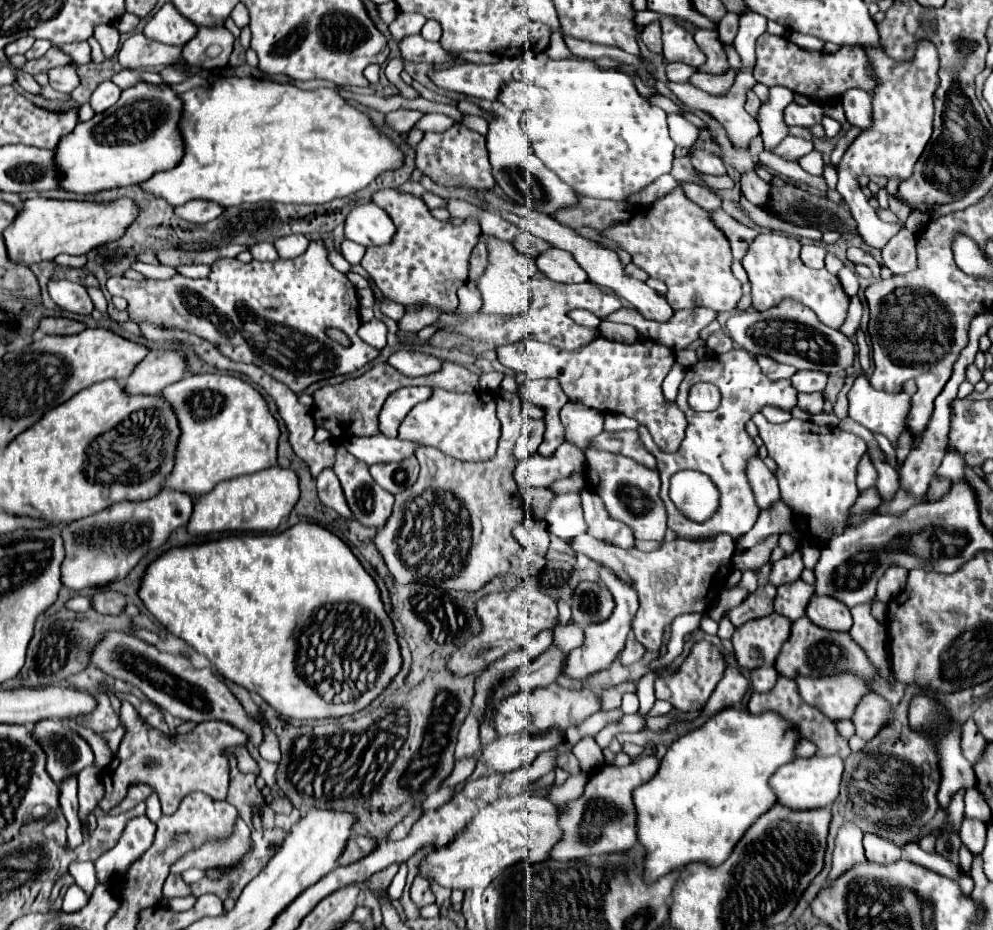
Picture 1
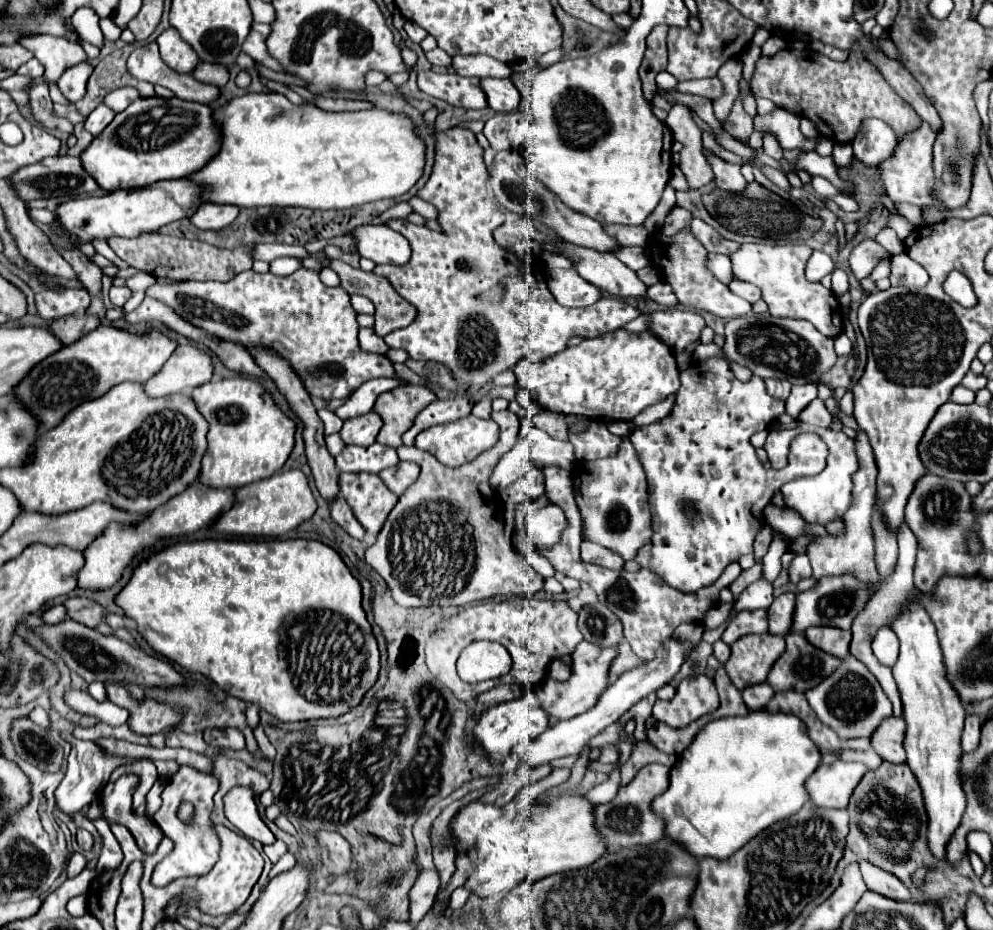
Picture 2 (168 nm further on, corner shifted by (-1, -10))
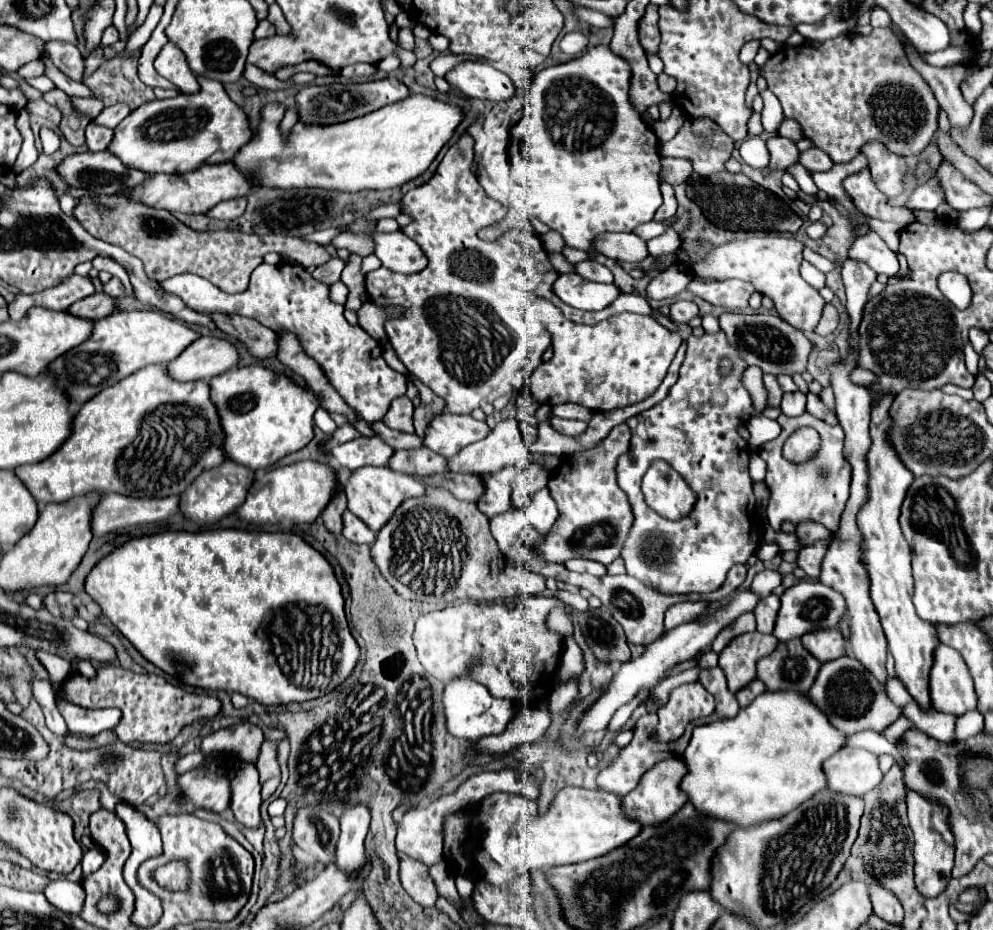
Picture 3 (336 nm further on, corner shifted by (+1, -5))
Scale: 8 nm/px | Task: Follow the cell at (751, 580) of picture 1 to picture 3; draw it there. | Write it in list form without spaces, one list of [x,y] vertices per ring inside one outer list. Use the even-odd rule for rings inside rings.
[[[803,413],[801,417],[785,417],[781,415],[779,419],[781,425],[781,435],[769,443],[765,443],[759,449],[759,455],[767,461],[767,477],[765,483],[771,489],[771,497],[769,497],[769,507],[767,507],[767,519],[770,526],[775,531],[780,531],[781,521],[793,521],[793,523],[801,523],[801,521],[817,521],[825,527],[829,527],[831,531],[837,531],[841,513],[845,509],[847,497],[849,497],[849,483],[851,483],[851,469],[849,463],[843,457],[843,429],[839,425],[827,425],[825,421]],[[803,425],[815,427],[821,435],[821,451],[819,457],[805,463],[805,465],[793,465],[787,459],[783,459],[781,455],[781,447],[783,441],[793,433],[793,429],[799,429]]]

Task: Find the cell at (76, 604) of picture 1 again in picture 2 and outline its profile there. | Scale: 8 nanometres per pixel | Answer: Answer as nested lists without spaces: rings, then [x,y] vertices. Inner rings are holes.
[[[51,606],[49,610],[43,612],[43,622],[45,624],[57,624],[61,620],[67,618],[67,612],[63,610],[63,606]]]

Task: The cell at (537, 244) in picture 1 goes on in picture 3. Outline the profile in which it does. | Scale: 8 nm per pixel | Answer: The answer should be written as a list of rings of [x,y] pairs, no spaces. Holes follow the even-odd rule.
[[[579,261],[573,265],[573,269],[585,279],[593,279],[593,281],[601,281],[601,283],[613,283],[613,273],[597,261]]]

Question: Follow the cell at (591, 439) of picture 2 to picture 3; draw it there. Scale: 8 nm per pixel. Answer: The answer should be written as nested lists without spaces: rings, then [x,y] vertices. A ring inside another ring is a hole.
[[[551,417],[551,425],[557,431],[561,431],[565,435],[573,435],[573,437],[585,433],[585,429],[587,429],[587,423],[583,423],[583,421],[565,421],[565,419],[559,419],[559,417]]]

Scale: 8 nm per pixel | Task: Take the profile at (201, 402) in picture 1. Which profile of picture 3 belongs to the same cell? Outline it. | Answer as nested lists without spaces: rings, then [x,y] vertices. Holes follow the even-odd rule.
[[[247,365],[209,379],[209,387],[225,433],[221,441],[225,459],[259,471],[303,449],[313,439],[313,413],[319,401],[311,391],[297,387],[287,377],[259,365]]]

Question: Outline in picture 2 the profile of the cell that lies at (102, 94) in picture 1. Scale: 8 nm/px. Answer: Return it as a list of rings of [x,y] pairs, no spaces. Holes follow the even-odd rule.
[[[99,104],[99,106],[87,116],[87,120],[85,120],[85,130],[91,132],[91,136],[97,138],[97,136],[111,124],[113,118],[115,118],[115,112],[111,112],[105,104]]]

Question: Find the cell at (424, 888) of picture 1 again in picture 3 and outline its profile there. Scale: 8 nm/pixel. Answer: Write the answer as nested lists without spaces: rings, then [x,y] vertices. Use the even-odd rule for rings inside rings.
[[[401,855],[401,883],[403,889],[423,907],[435,905],[439,893],[433,877],[429,875],[429,867],[417,859]]]

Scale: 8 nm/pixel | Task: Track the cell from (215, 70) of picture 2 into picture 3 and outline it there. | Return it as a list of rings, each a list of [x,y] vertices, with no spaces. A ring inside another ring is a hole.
[[[197,76],[199,91],[193,95],[177,95],[173,99],[155,99],[143,103],[117,125],[109,153],[115,153],[129,169],[143,173],[187,173],[201,165],[225,163],[251,139],[245,113],[235,105],[223,85],[209,77]]]

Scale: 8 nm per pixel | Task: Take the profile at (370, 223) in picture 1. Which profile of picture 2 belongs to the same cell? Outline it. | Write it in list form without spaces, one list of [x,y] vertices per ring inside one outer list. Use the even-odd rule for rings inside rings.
[[[379,224],[379,226],[361,226],[357,228],[357,248],[359,254],[363,258],[375,260],[377,264],[407,264],[411,258],[411,246],[407,242],[405,236],[401,236],[399,232],[391,230],[387,224]]]

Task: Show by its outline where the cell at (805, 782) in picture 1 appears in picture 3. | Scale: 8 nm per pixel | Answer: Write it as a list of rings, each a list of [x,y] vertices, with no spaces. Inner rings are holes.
[[[843,747],[841,751],[837,751],[833,757],[825,761],[823,769],[829,791],[853,797],[865,795],[883,779],[877,755],[855,747]]]

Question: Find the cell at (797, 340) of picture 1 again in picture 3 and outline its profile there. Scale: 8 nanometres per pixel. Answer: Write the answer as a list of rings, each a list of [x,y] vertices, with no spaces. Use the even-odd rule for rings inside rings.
[[[723,313],[719,317],[719,325],[727,335],[727,341],[741,353],[741,359],[747,361],[747,365],[759,365],[763,373],[779,375],[795,375],[807,371],[807,359],[813,351],[813,343],[805,337],[801,329],[795,329],[785,319],[773,313],[751,313],[751,315],[737,315],[737,313]]]

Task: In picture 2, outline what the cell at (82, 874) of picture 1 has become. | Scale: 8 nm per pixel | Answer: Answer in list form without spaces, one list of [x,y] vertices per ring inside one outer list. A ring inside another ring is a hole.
[[[83,852],[73,854],[73,858],[71,858],[69,866],[67,866],[67,876],[69,876],[69,878],[73,878],[77,872],[81,872],[81,870],[85,868],[85,864],[87,864],[87,858],[83,856]]]

